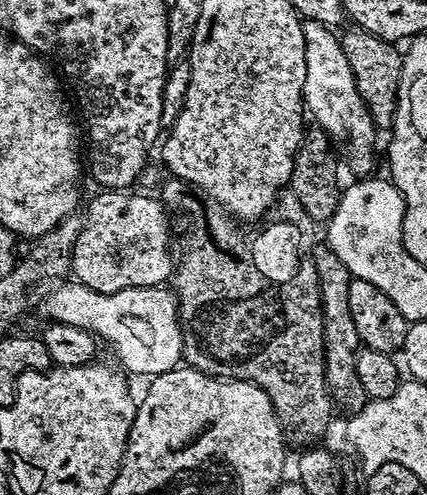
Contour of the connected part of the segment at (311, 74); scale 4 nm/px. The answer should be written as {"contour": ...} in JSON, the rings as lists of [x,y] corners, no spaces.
{"contour":[[[303,19],[305,33],[305,85],[303,86],[303,105],[308,116],[315,118],[315,123],[322,134],[330,137],[336,144],[343,143],[342,158],[356,171],[356,176],[363,177],[375,163],[375,134],[377,128],[371,119],[365,101],[361,101],[361,93],[357,89],[357,81],[353,77],[353,69],[349,65],[349,57],[345,57],[345,49],[340,36],[334,30],[321,25],[312,19]]]}

